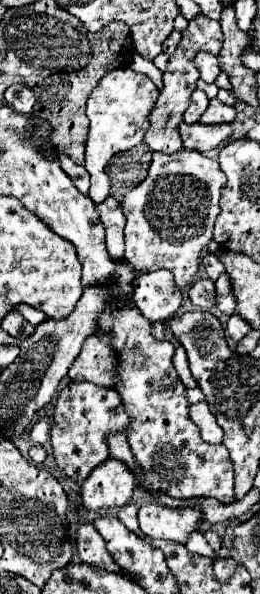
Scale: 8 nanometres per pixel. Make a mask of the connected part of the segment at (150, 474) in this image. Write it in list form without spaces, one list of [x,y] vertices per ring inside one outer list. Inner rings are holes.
[[[119,304],[113,310],[105,310],[99,318],[99,326],[103,332],[111,332],[113,340],[111,346],[121,356],[121,386],[117,388],[125,410],[131,416],[131,428],[127,432],[127,442],[133,450],[135,460],[145,470],[145,488],[147,490],[161,490],[173,498],[193,498],[193,496],[211,496],[223,504],[235,502],[233,492],[233,462],[227,454],[223,444],[209,444],[203,442],[199,428],[189,418],[189,400],[185,396],[185,386],[179,382],[175,368],[171,364],[175,346],[169,340],[155,340],[151,336],[151,322],[143,318],[135,304]]]

